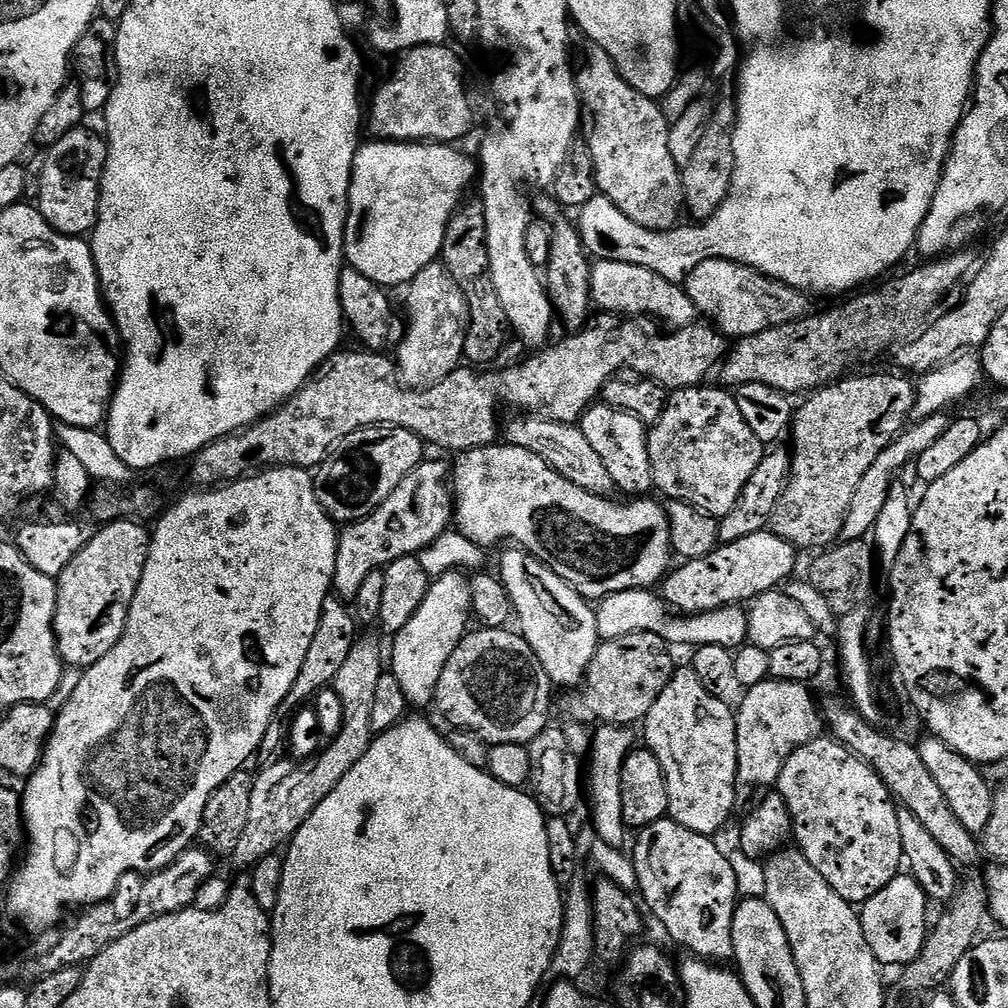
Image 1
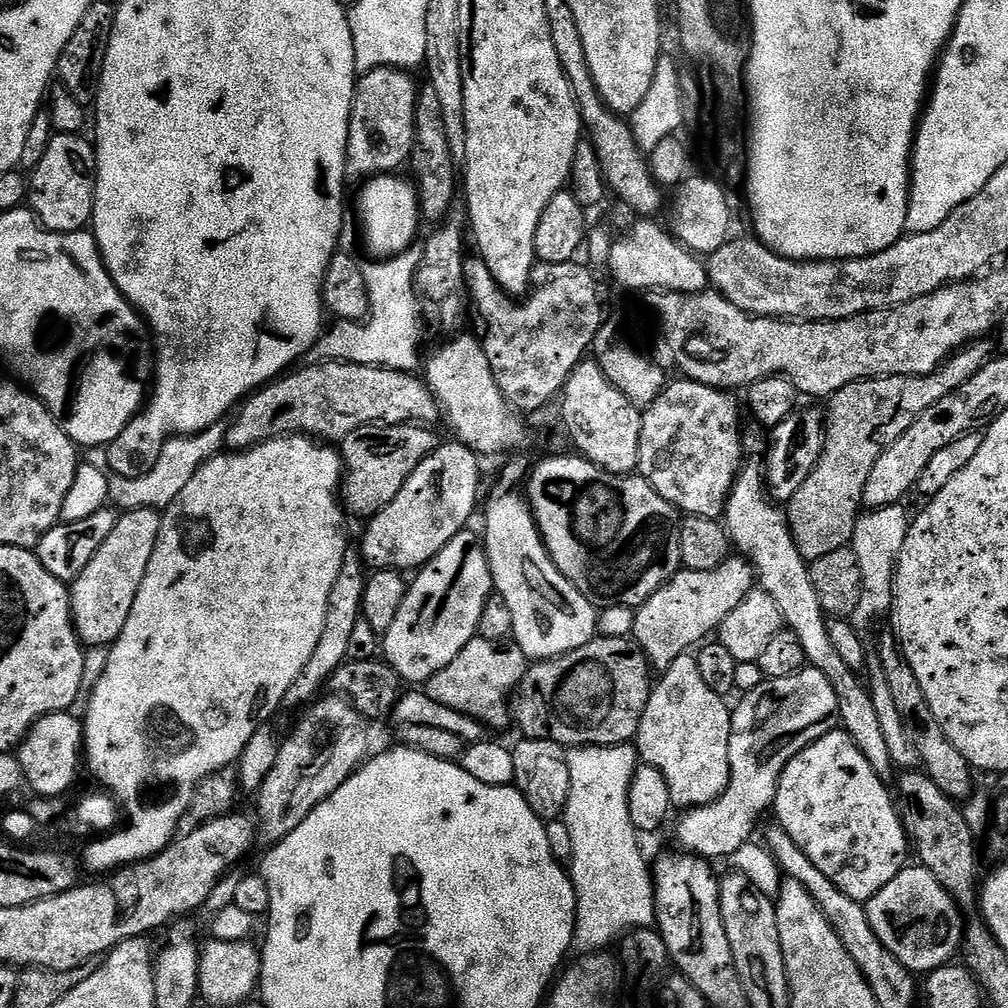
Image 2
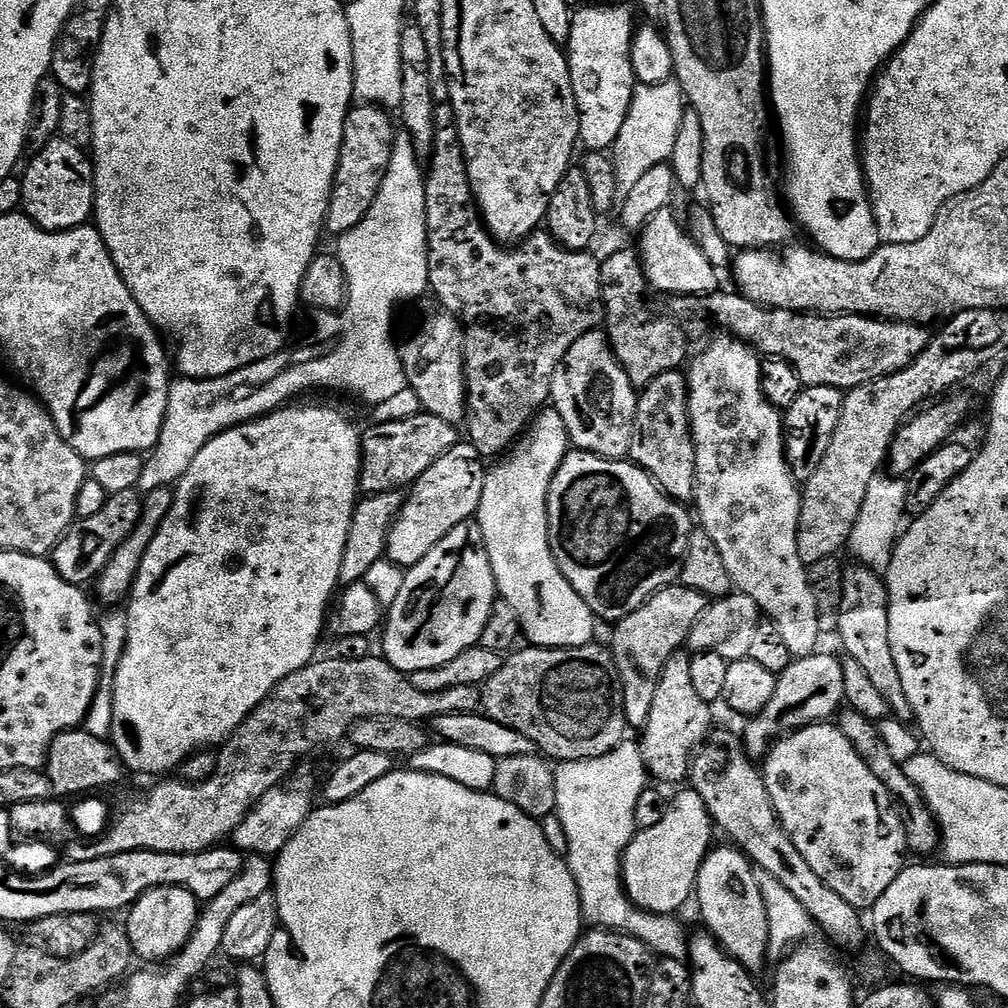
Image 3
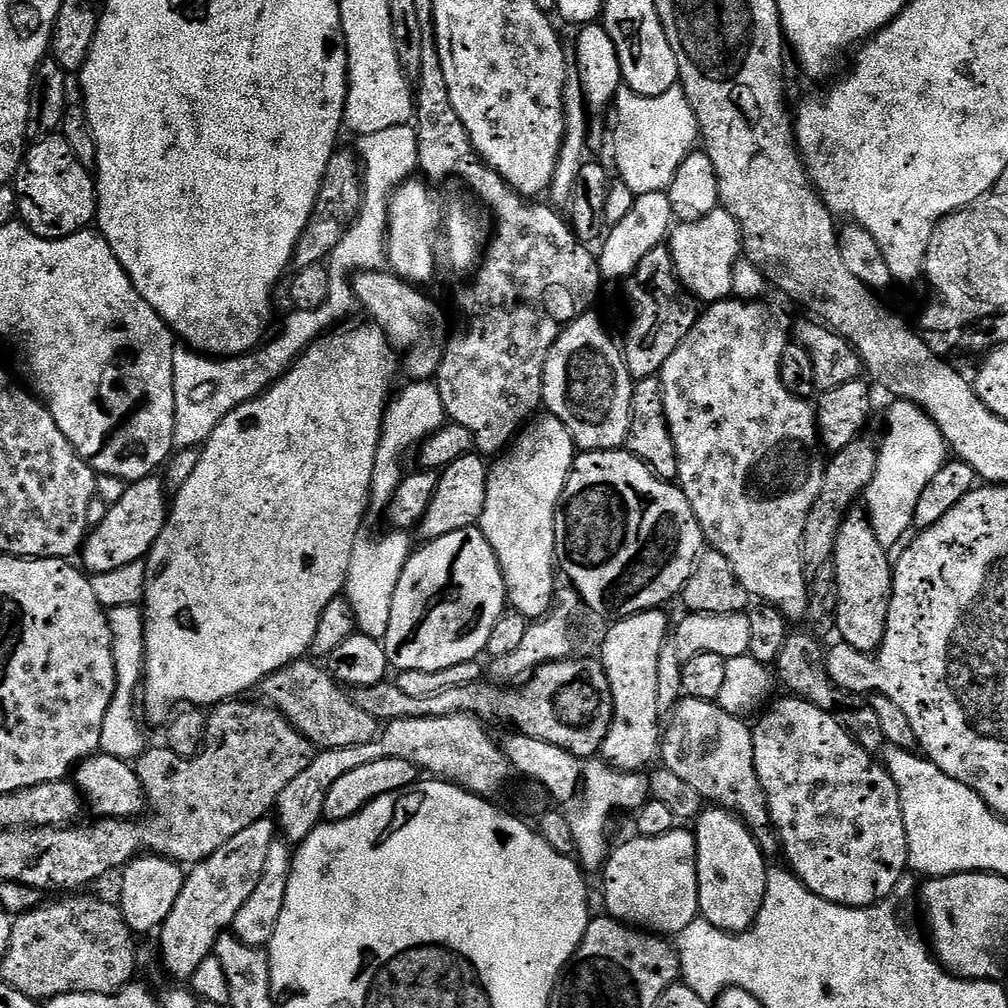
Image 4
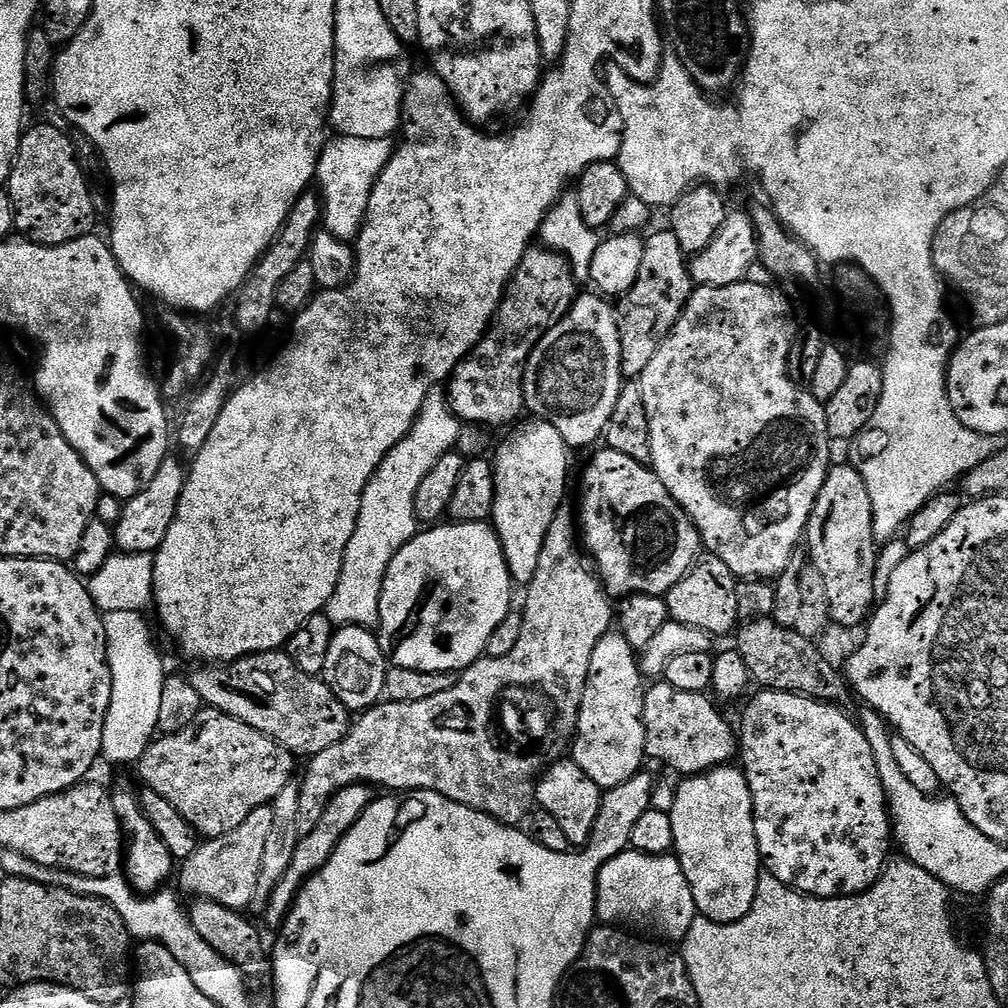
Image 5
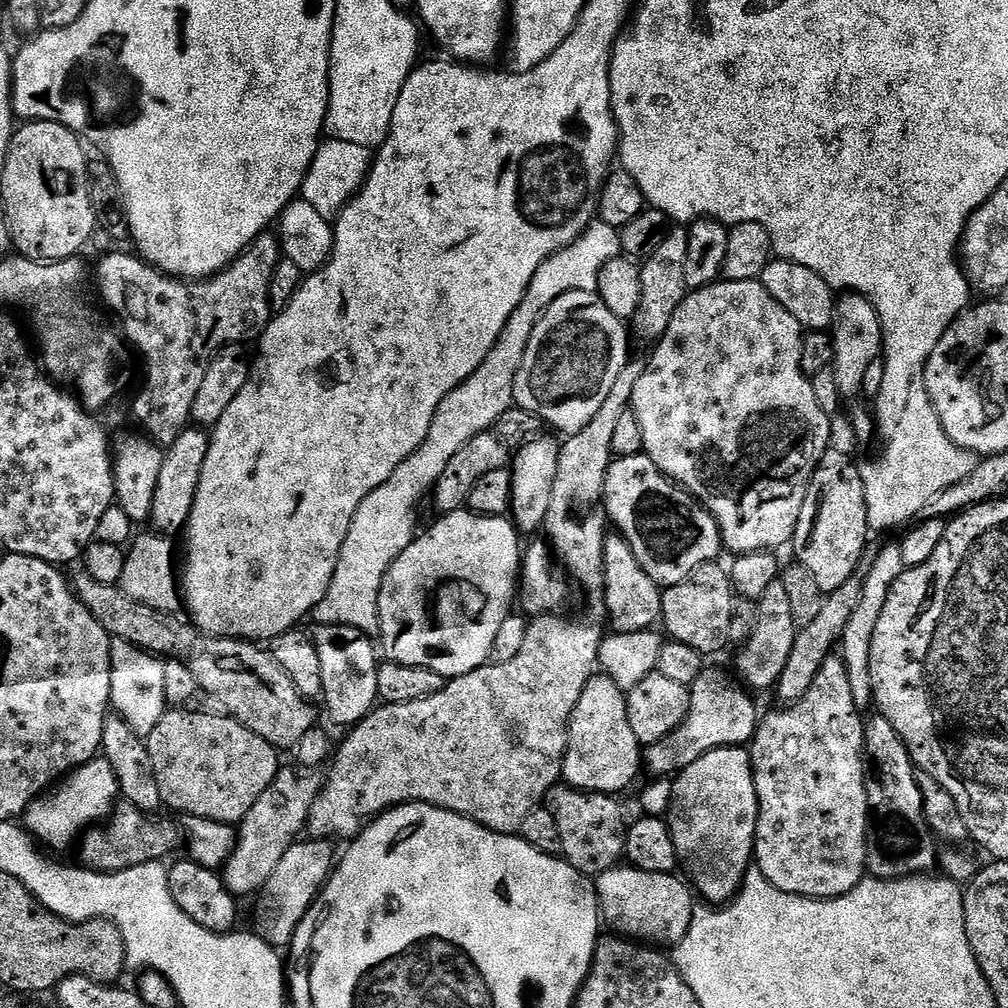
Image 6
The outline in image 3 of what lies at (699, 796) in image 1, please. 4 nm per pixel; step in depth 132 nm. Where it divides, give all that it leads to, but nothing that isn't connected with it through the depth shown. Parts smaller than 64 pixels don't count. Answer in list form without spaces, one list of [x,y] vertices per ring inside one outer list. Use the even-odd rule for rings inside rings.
[[[681,650],[672,655],[666,662],[664,672],[654,694],[654,706],[650,718],[642,729],[644,737],[638,740],[644,764],[653,777],[676,784],[679,780],[687,781],[692,771],[692,757],[709,739],[713,731],[713,705],[694,690],[694,681],[690,678],[692,656]]]

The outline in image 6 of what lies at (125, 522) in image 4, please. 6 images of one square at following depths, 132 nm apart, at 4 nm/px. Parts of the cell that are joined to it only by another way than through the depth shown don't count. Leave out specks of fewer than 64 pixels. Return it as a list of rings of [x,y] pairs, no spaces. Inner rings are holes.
[[[199,426],[184,429],[172,444],[167,445],[164,452],[162,470],[158,473],[158,487],[154,490],[152,503],[151,527],[163,537],[175,537],[183,533],[190,518],[190,510],[194,510],[194,494],[198,494],[198,478],[202,478],[202,462],[206,462],[206,450],[210,436]]]

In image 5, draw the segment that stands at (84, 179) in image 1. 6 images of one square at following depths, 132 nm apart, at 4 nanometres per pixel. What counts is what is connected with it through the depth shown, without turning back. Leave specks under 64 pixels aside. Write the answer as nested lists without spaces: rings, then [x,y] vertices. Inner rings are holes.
[[[40,124],[37,128],[31,128],[20,137],[20,149],[6,185],[16,211],[16,232],[36,244],[65,244],[79,236],[89,235],[93,231],[92,196],[84,181],[85,169],[78,159],[73,137],[68,137],[62,129],[55,128],[52,124]]]

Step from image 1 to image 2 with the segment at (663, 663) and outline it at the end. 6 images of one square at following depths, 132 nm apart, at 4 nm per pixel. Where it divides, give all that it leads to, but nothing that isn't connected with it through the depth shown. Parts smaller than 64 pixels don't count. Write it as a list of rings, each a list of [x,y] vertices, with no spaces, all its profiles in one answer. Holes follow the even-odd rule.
[[[600,634],[586,642],[586,646],[578,646],[578,650],[555,656],[553,660],[535,661],[516,687],[510,707],[515,727],[520,727],[530,739],[548,739],[563,746],[627,744],[636,739],[653,687],[654,669],[635,639]]]

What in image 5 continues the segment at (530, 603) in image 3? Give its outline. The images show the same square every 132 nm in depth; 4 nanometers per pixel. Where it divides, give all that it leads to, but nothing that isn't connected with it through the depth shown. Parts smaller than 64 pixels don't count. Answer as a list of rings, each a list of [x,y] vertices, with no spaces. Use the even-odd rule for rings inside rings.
[[[539,418],[529,421],[529,424],[521,423],[513,427],[501,444],[499,441],[494,452],[496,497],[491,523],[500,537],[508,572],[513,581],[521,586],[527,585],[534,578],[546,530],[550,530],[550,522],[562,506],[563,500],[560,499],[563,498],[564,487],[568,484],[570,455],[570,449],[564,443],[562,434],[558,434],[558,430],[550,426],[550,422]]]

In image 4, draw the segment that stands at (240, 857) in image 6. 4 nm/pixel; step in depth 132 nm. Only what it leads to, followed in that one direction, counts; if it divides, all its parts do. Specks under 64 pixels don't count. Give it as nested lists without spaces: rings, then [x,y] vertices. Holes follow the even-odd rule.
[[[265,818],[254,822],[254,826],[246,826],[246,830],[242,830],[242,834],[234,834],[234,838],[230,838],[230,842],[226,842],[226,846],[222,846],[222,850],[214,850],[214,854],[210,854],[210,858],[206,858],[201,864],[191,865],[190,871],[184,877],[184,885],[182,886],[182,894],[178,894],[178,902],[174,904],[174,910],[170,910],[170,918],[166,918],[166,922],[158,930],[160,936],[160,952],[158,948],[158,956],[164,959],[164,968],[172,976],[177,976],[177,981],[188,982],[195,977],[196,972],[202,966],[202,962],[206,962],[216,951],[216,943],[220,936],[225,935],[231,929],[234,918],[238,914],[238,910],[242,910],[242,905],[246,903],[246,898],[250,898],[250,894],[254,894],[254,886],[258,886],[258,878],[262,878],[262,870],[266,870],[266,853],[270,851],[270,842],[277,839],[278,828],[275,823],[271,824],[271,819]]]

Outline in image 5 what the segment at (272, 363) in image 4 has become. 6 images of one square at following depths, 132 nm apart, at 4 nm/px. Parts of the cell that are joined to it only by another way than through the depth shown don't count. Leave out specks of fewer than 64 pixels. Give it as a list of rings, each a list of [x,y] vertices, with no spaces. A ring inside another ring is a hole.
[[[337,135],[325,143],[316,167],[315,183],[320,184],[318,195],[322,201],[322,228],[334,238],[355,241],[370,206],[370,194],[394,151],[389,138],[350,138]]]

